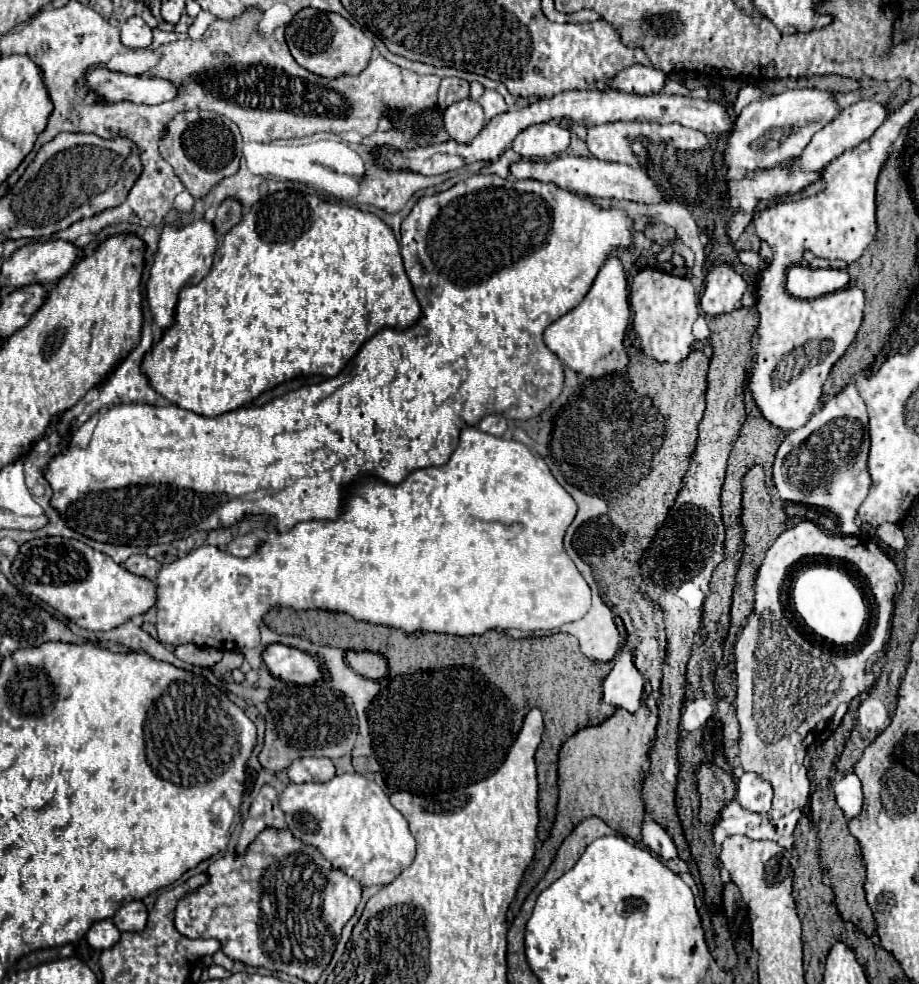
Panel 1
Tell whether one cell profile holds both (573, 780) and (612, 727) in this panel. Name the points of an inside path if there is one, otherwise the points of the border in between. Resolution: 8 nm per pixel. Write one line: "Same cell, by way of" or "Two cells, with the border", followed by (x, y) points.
Same cell, by way of (590, 754)

